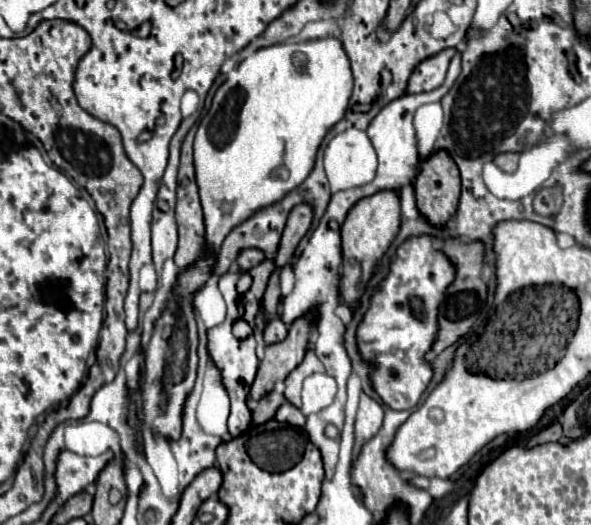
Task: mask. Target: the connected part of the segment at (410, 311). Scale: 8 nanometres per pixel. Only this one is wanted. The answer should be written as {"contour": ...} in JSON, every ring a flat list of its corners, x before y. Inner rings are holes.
{"contour":[[411,235,391,259,387,277,371,295,371,305,357,325,357,347,365,363,371,363,369,381,383,403,395,411,413,409,433,379,433,365,425,359,439,333,439,307,447,287,455,279,455,265,435,249,433,235]]}

